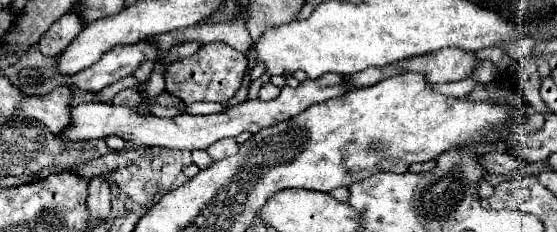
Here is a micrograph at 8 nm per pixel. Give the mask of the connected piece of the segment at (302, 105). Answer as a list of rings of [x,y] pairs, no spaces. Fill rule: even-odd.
[[[328,73],[328,75],[322,75],[320,79],[300,81],[298,87],[290,87],[290,85],[282,87],[282,93],[274,101],[254,99],[254,101],[244,101],[236,107],[230,107],[230,109],[226,109],[222,113],[214,113],[214,115],[180,113],[170,119],[156,117],[152,113],[140,113],[138,109],[124,107],[124,105],[88,101],[88,103],[80,103],[72,109],[72,123],[60,137],[72,139],[72,141],[84,141],[84,139],[104,139],[108,135],[118,135],[124,141],[130,141],[134,145],[148,145],[148,147],[160,145],[160,147],[170,147],[170,149],[180,149],[180,151],[182,149],[188,149],[188,151],[208,149],[218,139],[236,137],[242,131],[258,133],[264,127],[272,127],[276,123],[292,119],[292,115],[300,115],[310,105],[340,97],[346,91],[348,91],[346,77],[340,73]]]

